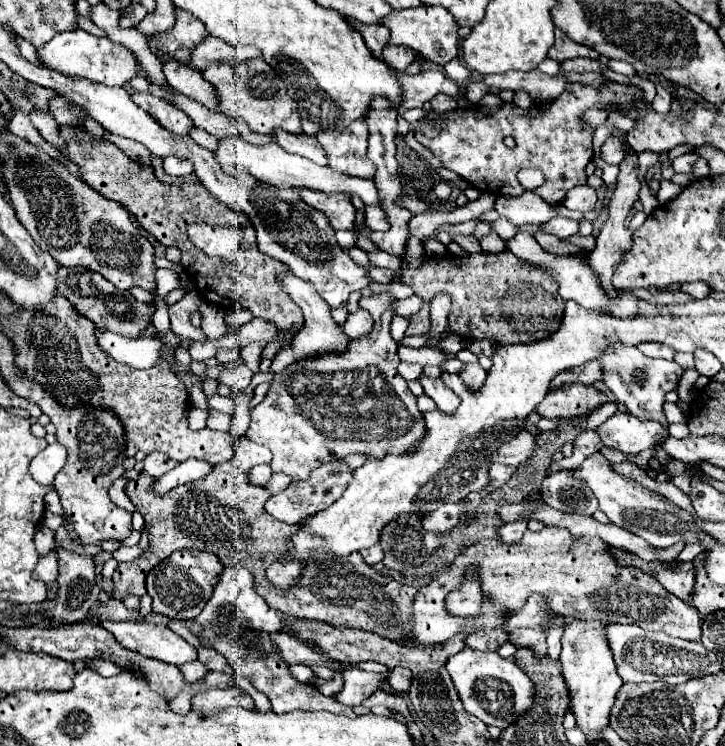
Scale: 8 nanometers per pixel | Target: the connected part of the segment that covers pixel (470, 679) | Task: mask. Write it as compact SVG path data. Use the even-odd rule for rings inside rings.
M462 649L460 653L448 657L446 669L454 681L460 701L464 703L464 709L482 719L486 725L506 729L534 701L534 683L530 681L530 677L512 659L504 659L494 651L482 653Z

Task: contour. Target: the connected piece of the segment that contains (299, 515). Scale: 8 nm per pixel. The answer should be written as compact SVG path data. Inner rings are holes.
M330 461L328 465L322 465L320 469L316 469L316 473L312 473L312 477L308 477L308 481L294 481L288 485L286 491L270 497L266 501L266 511L282 523L300 525L300 521L304 521L304 517L314 517L318 511L332 505L332 501L336 501L336 497L340 497L340 493L344 491L344 485L348 485L348 481L352 481L352 469L344 461Z

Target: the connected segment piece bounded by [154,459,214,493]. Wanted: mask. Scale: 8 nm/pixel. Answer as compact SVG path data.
M188 459L178 463L172 471L168 471L166 475L158 477L154 483L154 489L158 493L168 493L170 489L182 485L182 483L190 483L190 481L198 481L204 479L210 471L212 471L212 463L208 461L200 461L200 459Z

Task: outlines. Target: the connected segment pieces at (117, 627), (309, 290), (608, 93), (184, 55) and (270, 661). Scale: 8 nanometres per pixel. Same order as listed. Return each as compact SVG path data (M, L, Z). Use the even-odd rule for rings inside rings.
M102 621L108 633L120 641L126 649L132 649L144 657L152 657L170 665L184 665L196 661L196 649L168 627L146 621Z
M286 271L284 275L278 277L278 285L282 287L282 291L286 291L286 293L290 295L290 299L292 299L296 305L300 305L300 309L304 311L304 321L306 321L306 325L304 325L302 331L296 333L296 337L292 339L290 347L278 351L278 355L276 355L274 361L272 361L270 371L268 371L268 373L258 373L258 375L254 377L256 389L258 389L258 385L266 385L266 383L272 379L274 373L282 371L286 365L298 361L300 357L306 357L306 355L310 355L310 353L314 353L314 351L326 351L326 353L332 353L332 351L334 351L334 353L342 353L342 351L346 349L346 345L348 345L348 337L344 335L342 327L338 327L338 325L332 321L332 317L330 317L330 305L316 293L316 287L314 287L310 281L304 281L304 279L296 277L294 273Z
M604 75L608 85L584 85L570 81L566 91L560 93L554 101L534 103L530 111L520 109L514 103L504 103L496 113L484 113L478 105L468 109L456 109L450 113L426 113L420 127L414 131L416 141L428 147L440 163L458 173L466 183L490 195L520 195L526 189L518 183L516 175L524 167L534 167L544 173L544 185L538 187L540 197L550 205L558 205L564 201L566 193L572 187L586 185L584 167L592 159L592 135L594 131L582 123L582 115L586 109L622 109L628 111L632 103L642 101L642 87L630 83L618 83ZM442 119L444 127L440 129L436 123ZM512 137L516 147L506 147L504 139Z
M176 9L176 25L174 29L162 33L162 35L154 35L150 39L150 49L158 51L160 49L160 57L172 57L176 61L182 61L186 65L190 59L190 51L208 35L208 31L204 29L204 25L200 21L196 21L196 17L192 17L192 13L180 11Z
M240 565L232 569L224 569L220 581L214 587L212 597L204 605L202 613L192 621L200 625L202 629L200 633L204 633L204 639L208 639L210 647L228 659L234 673L248 679L258 691L262 691L270 699L274 713L284 713L286 709L288 711L304 709L304 711L332 711L332 713L356 717L350 707L340 705L330 697L324 697L316 687L304 685L290 675L288 665L280 661L276 643L272 643L270 639L270 635L278 633L282 627L280 617L274 609L266 605L264 597L260 597L254 591L254 579L248 569Z

